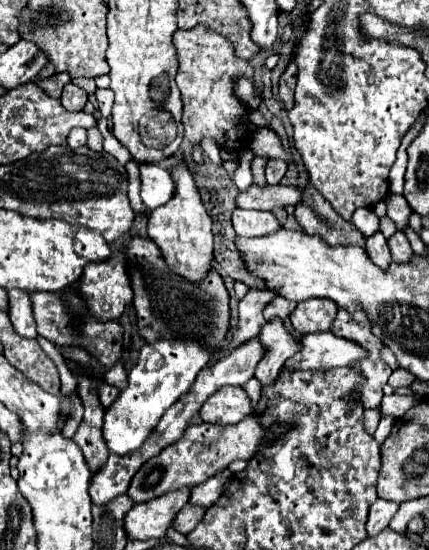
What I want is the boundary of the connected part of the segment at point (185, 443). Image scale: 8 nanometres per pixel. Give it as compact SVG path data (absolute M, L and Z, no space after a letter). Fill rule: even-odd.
M253 415L245 417L243 421L235 425L213 425L213 423L195 423L191 429L185 431L185 435L175 441L173 445L165 447L163 453L149 459L131 479L127 495L135 503L145 503L155 497L165 495L167 491L183 489L183 487L195 487L199 483L205 483L213 475L225 471L231 461L243 459L249 461L255 451L259 451L263 441L263 429L259 421L255 421Z

